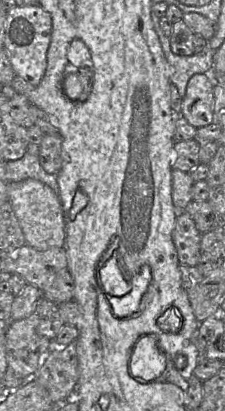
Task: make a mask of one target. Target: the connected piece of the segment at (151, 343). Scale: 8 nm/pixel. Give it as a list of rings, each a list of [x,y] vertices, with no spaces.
[[[144,335],[135,344],[129,362],[130,374],[147,382],[159,378],[166,369],[164,355],[154,335]]]

